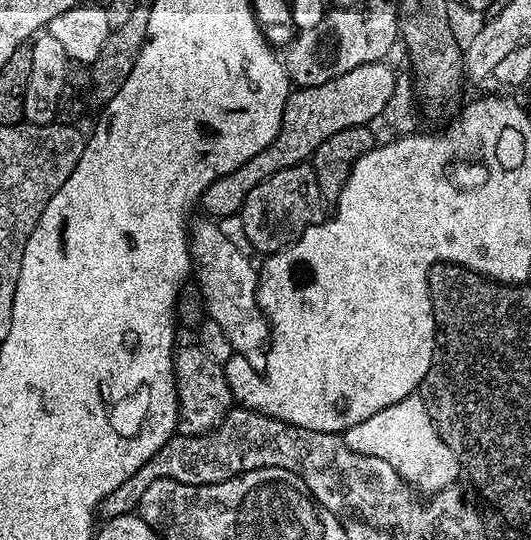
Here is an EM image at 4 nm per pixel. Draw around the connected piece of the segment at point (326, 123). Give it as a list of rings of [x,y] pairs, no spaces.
[[[387,62],[360,65],[360,69],[351,69],[332,81],[324,81],[324,85],[315,87],[299,87],[291,90],[288,101],[284,105],[284,117],[280,125],[280,133],[252,161],[240,165],[240,169],[232,169],[224,177],[212,181],[203,193],[200,207],[207,216],[215,220],[229,215],[237,215],[244,205],[244,197],[260,185],[272,173],[280,173],[280,169],[288,169],[297,163],[307,162],[325,139],[332,137],[332,133],[340,133],[340,129],[349,127],[365,127],[373,124],[373,119],[383,114],[388,101],[392,98],[392,91],[397,83],[395,68]]]

